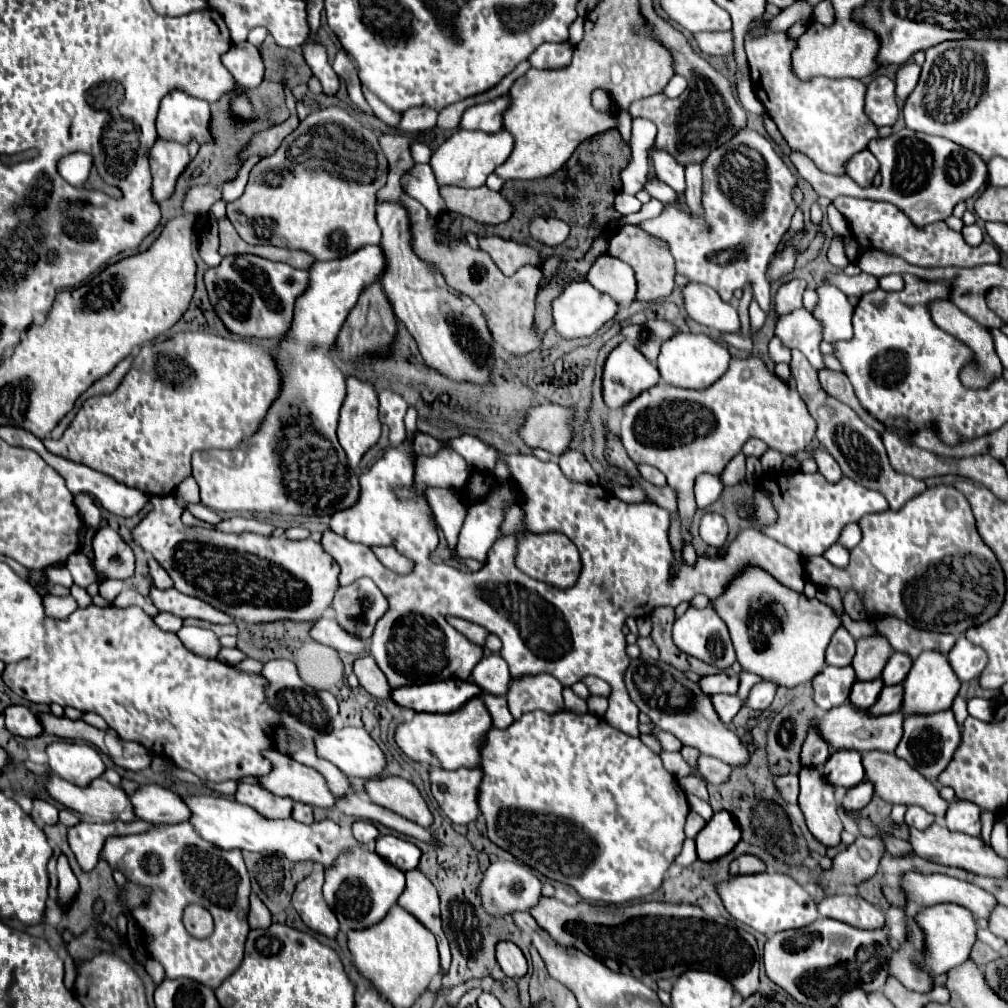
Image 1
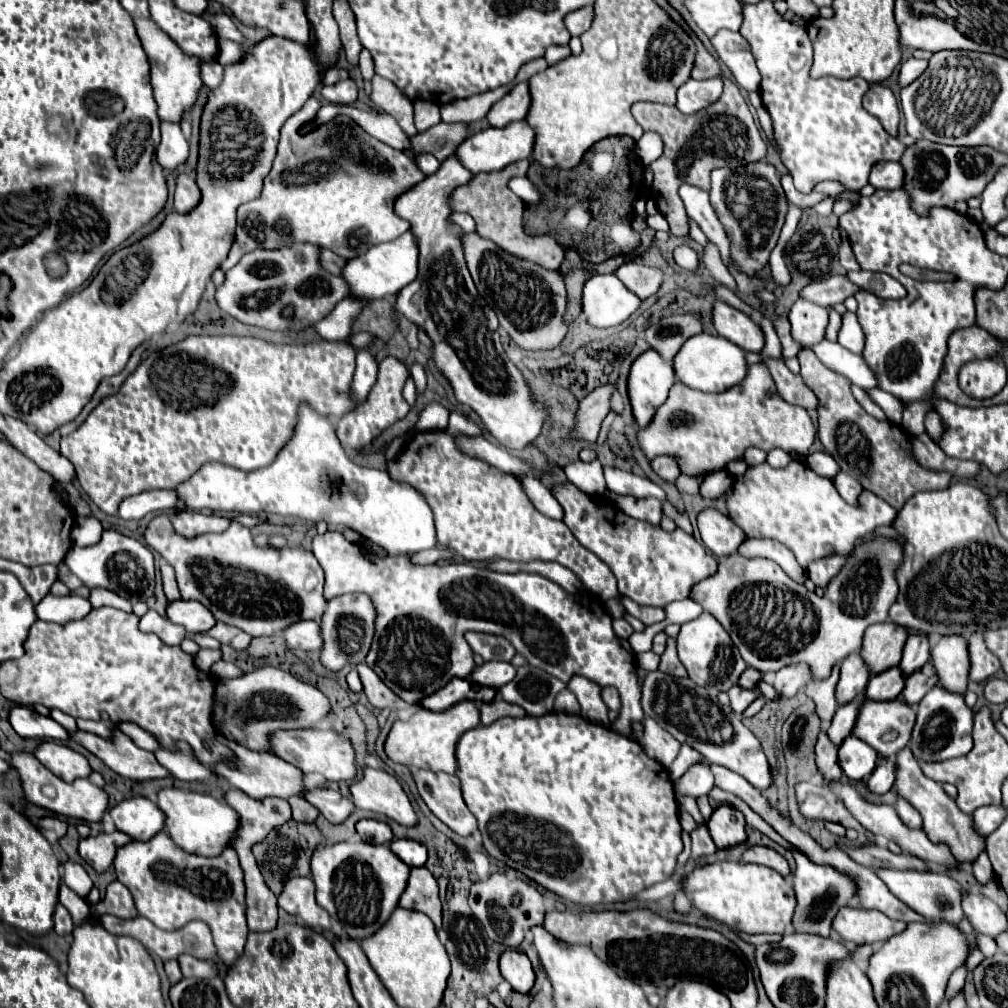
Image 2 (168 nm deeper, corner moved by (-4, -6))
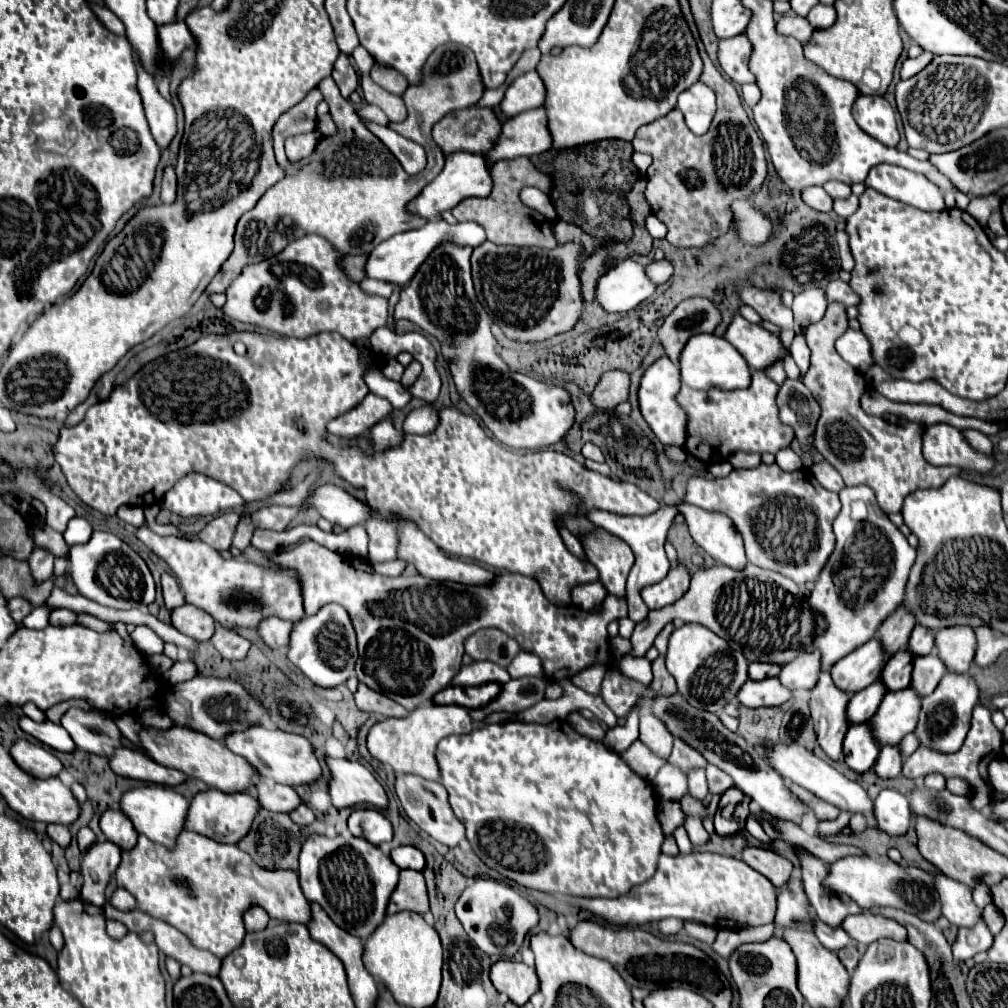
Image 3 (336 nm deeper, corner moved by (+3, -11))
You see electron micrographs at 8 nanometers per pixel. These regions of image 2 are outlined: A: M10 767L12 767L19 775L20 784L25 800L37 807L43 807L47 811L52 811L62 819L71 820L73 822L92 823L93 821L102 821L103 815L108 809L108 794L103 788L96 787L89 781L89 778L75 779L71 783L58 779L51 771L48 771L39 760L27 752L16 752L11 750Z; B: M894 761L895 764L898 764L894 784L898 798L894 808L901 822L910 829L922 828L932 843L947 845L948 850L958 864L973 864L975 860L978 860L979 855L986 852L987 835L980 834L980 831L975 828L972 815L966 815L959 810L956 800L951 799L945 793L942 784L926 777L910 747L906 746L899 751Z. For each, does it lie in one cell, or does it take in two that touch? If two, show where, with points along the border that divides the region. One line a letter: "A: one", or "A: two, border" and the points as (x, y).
A: one
B: two, border (898, 798), (904, 798), (919, 813), (922, 827)

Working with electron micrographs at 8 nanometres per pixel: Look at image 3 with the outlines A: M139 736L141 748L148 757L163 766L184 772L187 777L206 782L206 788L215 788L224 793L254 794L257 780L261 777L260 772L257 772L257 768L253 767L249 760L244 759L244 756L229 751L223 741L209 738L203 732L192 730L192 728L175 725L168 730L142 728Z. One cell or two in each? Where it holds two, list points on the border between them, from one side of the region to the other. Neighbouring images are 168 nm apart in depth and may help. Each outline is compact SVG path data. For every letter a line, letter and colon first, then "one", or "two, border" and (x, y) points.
A: one

